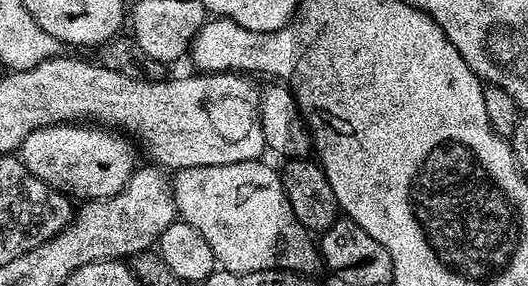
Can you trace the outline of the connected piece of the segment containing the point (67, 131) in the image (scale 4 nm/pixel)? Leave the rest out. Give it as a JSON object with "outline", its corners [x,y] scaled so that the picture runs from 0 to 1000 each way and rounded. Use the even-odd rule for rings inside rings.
{"outline":[[[167,427],[98,434],[59,462],[40,497],[34,542],[64,622],[80,622],[80,636],[123,685],[152,706],[199,699],[227,675],[261,584],[259,521],[250,521],[242,500],[241,472]]]}

